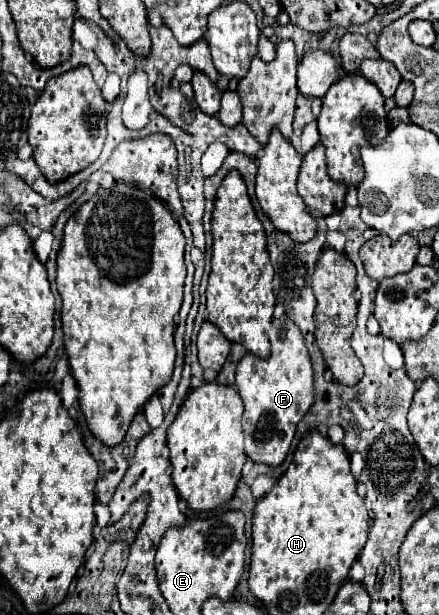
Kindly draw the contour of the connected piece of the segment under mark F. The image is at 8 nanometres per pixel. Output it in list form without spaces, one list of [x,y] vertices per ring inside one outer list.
[[[286,314],[272,320],[270,344],[272,352],[268,358],[258,358],[250,352],[242,356],[236,366],[236,388],[244,402],[242,430],[246,436],[246,454],[254,462],[278,466],[288,454],[298,422],[314,402],[314,386],[312,362],[304,338]]]

